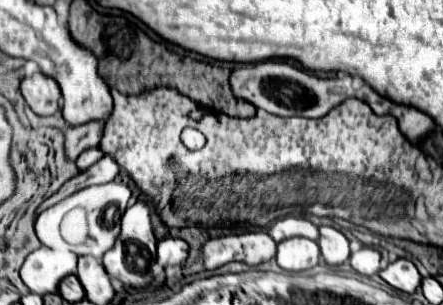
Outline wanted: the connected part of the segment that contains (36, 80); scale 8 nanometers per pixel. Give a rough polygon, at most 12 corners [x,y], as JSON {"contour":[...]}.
{"contour":[[44,73],[24,77],[22,95],[36,115],[54,115],[62,99]]}

